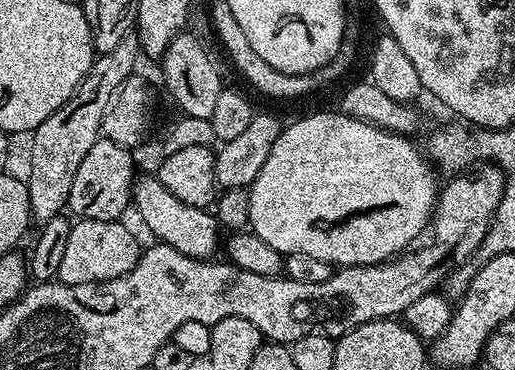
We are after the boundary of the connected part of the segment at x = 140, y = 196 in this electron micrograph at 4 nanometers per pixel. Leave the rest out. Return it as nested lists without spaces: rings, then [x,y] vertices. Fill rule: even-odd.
[[[155,174],[143,175],[133,184],[131,206],[134,211],[136,207],[153,240],[170,245],[170,249],[178,249],[178,253],[186,253],[186,257],[211,260],[215,256],[212,254],[222,247],[222,228],[216,222],[215,214],[202,207],[186,205],[186,201],[178,201],[178,197],[174,197],[174,193],[170,193]]]

